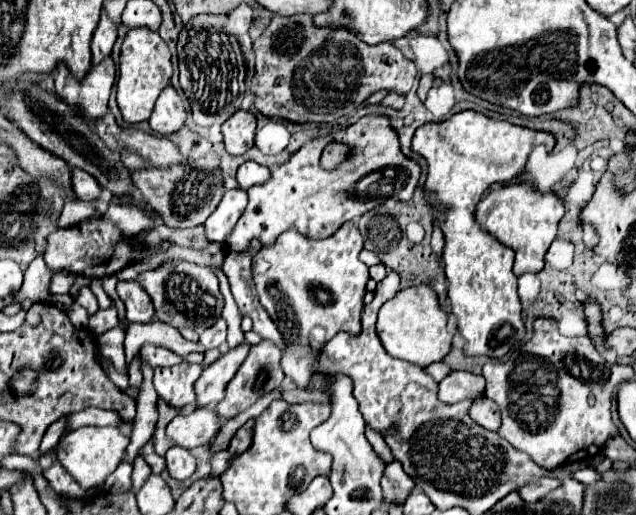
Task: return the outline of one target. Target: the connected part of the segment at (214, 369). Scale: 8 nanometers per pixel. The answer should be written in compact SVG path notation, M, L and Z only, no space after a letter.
M241 344L239 348L229 350L217 362L213 362L203 370L201 378L195 382L195 396L197 396L195 408L219 404L223 400L225 388L239 370L239 366L243 364L243 360L247 358L249 348L251 348L249 344Z

